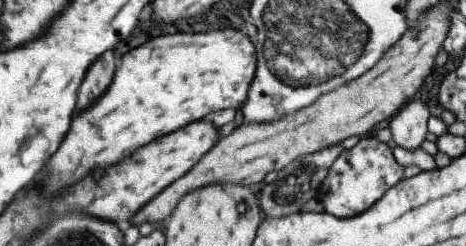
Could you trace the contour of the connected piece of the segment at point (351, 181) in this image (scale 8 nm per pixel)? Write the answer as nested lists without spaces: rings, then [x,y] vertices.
[[[362,138],[349,149],[341,150],[312,198],[321,202],[323,211],[335,217],[353,217],[371,207],[387,189],[402,179],[404,168],[394,161],[392,149],[376,138]]]

